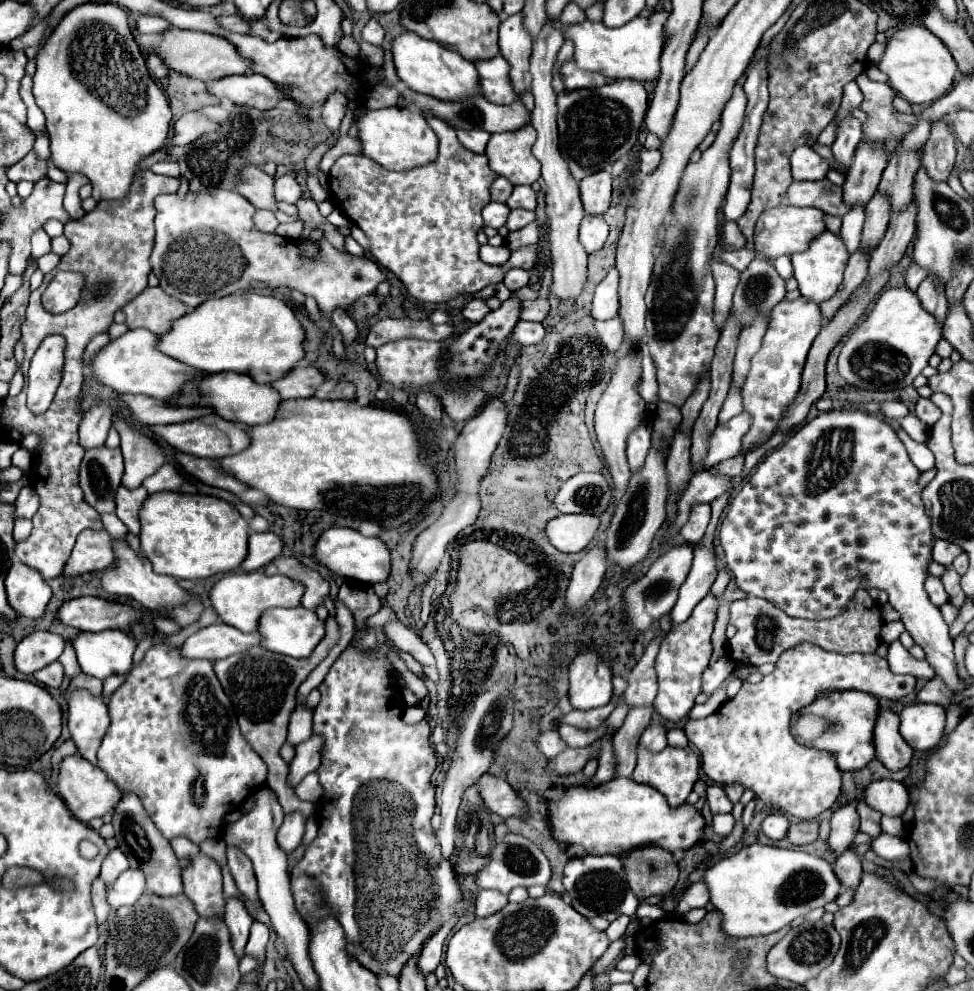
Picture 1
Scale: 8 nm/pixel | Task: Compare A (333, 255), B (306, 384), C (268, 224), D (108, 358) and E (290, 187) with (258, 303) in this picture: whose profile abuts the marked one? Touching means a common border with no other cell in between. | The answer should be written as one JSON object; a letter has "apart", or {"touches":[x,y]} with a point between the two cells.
{"A":{"touches":[226,295]},"B":{"touches":[287,374]},"C":"apart","D":{"touches":[177,359]},"E":"apart"}

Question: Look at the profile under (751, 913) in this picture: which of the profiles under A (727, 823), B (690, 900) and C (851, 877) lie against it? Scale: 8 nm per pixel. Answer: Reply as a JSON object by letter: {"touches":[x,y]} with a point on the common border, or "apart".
{"A":"apart","B":{"touches":[707,888]},"C":{"touches":[837,877]}}

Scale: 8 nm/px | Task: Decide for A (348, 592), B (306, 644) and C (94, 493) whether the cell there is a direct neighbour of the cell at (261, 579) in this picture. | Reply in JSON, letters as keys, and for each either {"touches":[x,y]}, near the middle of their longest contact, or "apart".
{"A":"apart","B":{"touches":[274,607]},"C":"apart"}

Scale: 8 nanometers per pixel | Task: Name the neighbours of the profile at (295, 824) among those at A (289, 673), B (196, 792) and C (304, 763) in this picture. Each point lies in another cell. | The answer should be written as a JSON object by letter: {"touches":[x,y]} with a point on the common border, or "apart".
{"A":{"touches":[297,810]},"B":"apart","C":"apart"}

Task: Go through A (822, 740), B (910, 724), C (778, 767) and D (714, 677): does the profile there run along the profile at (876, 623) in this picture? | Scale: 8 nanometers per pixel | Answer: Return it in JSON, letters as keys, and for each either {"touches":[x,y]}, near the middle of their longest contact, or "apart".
{"A":"apart","B":"apart","C":{"touches":[823,649]},"D":{"touches":[732,661]}}

